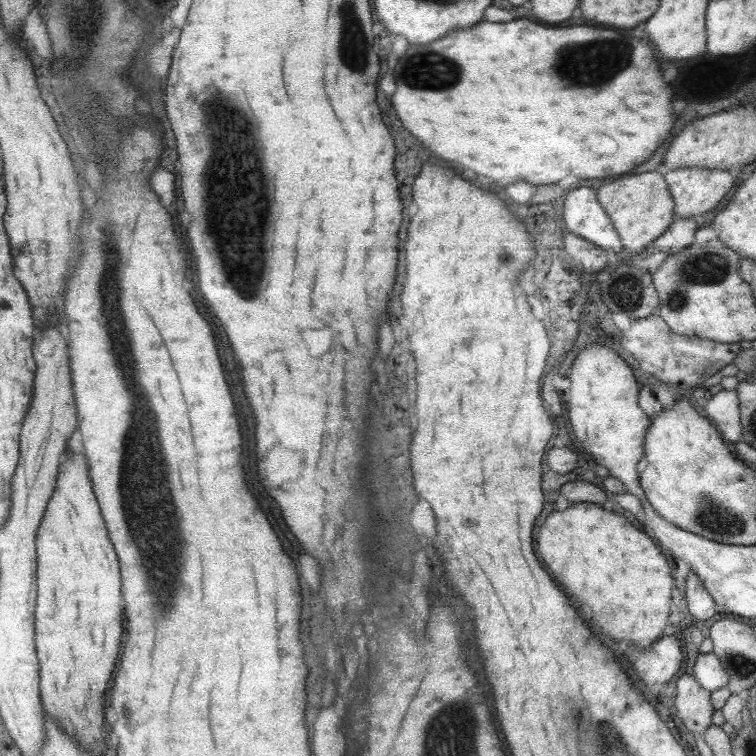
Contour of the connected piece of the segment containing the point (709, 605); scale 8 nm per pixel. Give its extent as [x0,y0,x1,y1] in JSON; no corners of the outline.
[684,570,716,620]

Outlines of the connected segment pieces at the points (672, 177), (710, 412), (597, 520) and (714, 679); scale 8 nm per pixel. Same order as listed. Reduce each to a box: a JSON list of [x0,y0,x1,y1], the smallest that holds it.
[[663,168,734,218],[706,389,743,443],[538,503,674,649],[693,652,730,692]]

